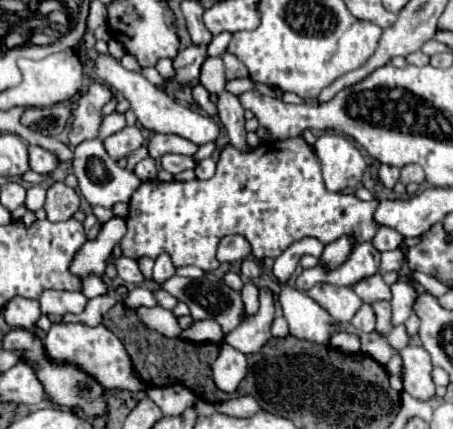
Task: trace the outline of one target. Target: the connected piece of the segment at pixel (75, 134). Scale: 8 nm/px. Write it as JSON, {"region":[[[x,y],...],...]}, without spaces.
{"region":[[[92,84],[90,90],[80,98],[74,112],[74,124],[70,130],[70,144],[78,146],[84,140],[96,138],[102,122],[102,106],[108,104],[112,92],[104,84]]]}

